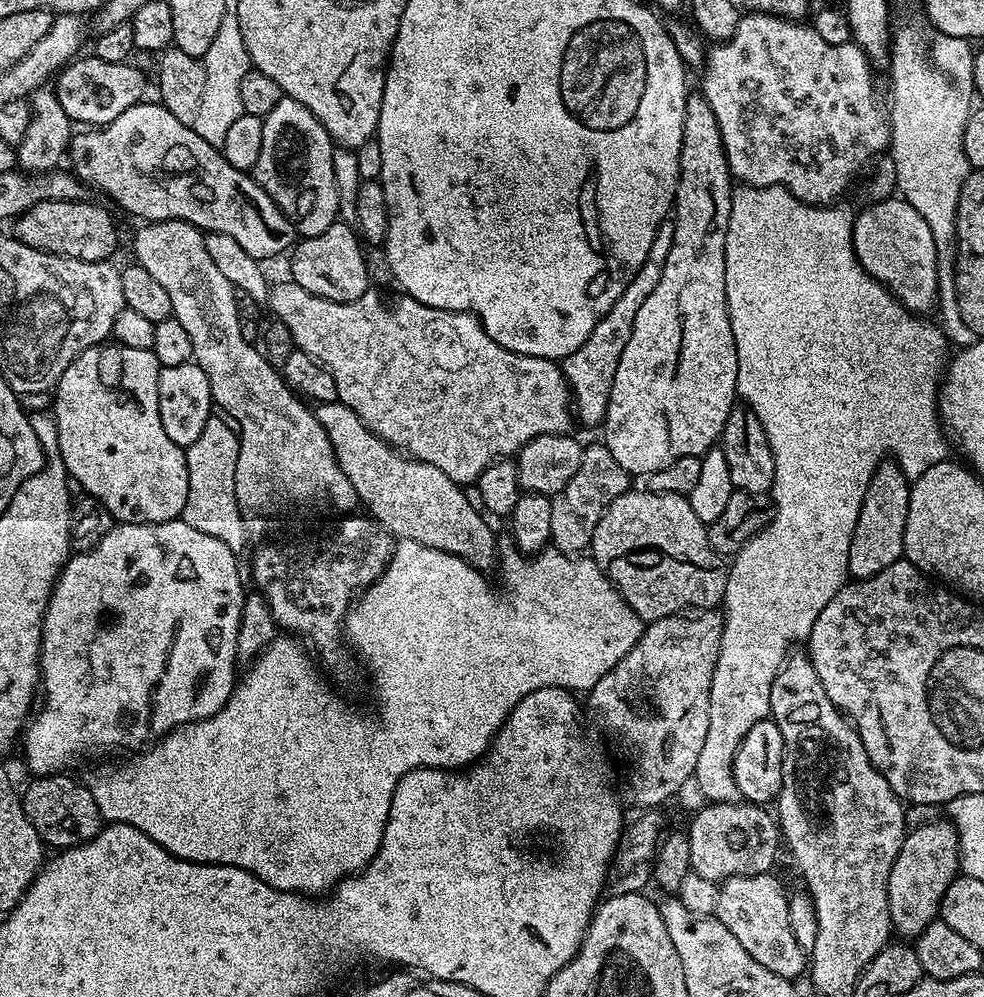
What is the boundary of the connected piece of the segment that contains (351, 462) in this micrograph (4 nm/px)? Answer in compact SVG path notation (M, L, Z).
M340 401L317 405L314 411L326 430L331 445L334 446L338 464L354 487L359 503L368 508L367 513L385 532L400 540L418 542L422 546L430 546L460 556L477 570L485 570L484 568L490 567L491 564L493 567L497 563L496 536L485 520L487 517L478 508L476 510L472 506L464 494L465 489L453 482L448 474L442 473L442 470L430 463L423 463L396 451L380 436L370 431L357 414Z

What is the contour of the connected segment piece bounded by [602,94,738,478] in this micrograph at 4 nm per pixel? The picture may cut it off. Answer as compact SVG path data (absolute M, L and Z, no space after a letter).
M702 94L689 95L686 102L686 114L682 122L682 150L680 151L680 177L676 187L674 215L671 217L674 226L674 242L670 246L670 254L666 254L666 262L662 266L662 278L658 286L642 307L638 310L638 318L634 318L634 330L630 330L630 342L626 342L626 350L622 350L622 358L618 362L618 374L614 374L614 386L610 386L610 402L606 410L606 418L602 425L602 443L614 454L614 462L626 470L629 477L643 478L654 474L654 470L666 470L670 462L678 462L678 458L687 456L703 456L709 448L719 441L724 433L726 418L737 407L738 397L738 354L734 346L734 330L730 330L730 314L726 302L726 230L730 222L730 206L734 181L732 171L726 158L726 150L722 146L722 134L718 130L718 120L714 118L714 110L710 110L710 102Z

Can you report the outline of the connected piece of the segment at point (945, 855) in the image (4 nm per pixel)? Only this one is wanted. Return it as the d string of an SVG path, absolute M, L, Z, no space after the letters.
M951 819L932 820L929 824L920 824L909 831L904 837L902 846L898 850L898 858L894 858L894 866L890 870L888 879L888 905L890 906L890 922L892 931L900 938L915 938L930 926L930 922L937 919L940 903L950 886L960 872L960 843L958 834Z

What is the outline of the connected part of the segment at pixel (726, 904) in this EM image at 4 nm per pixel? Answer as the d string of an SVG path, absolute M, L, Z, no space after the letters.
M776 874L762 876L735 876L723 881L718 888L718 902L715 917L742 942L746 954L754 958L766 970L778 974L782 978L795 981L796 976L805 975L809 967L809 957L798 946L794 938L794 930L790 930L790 910L788 909L789 893L784 892Z

